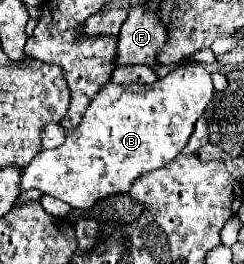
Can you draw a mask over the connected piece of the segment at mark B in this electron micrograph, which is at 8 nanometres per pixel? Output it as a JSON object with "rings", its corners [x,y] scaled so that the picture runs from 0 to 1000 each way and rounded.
{"rings":[[[832,242],[734,250],[725,265],[701,265],[676,295],[652,295],[627,318],[480,326],[447,311],[381,371],[324,477],[275,515],[266,553],[217,568],[168,568],[152,598],[135,598],[135,614],[111,636],[94,636],[86,727],[152,712],[168,720],[168,735],[217,742],[234,758],[275,765],[291,788],[332,788],[332,795],[373,788],[398,758],[439,750],[455,735],[529,727],[553,674],[693,621],[758,561],[807,447],[840,424],[865,371],[873,371],[873,311],[865,280],[840,265]]]}

